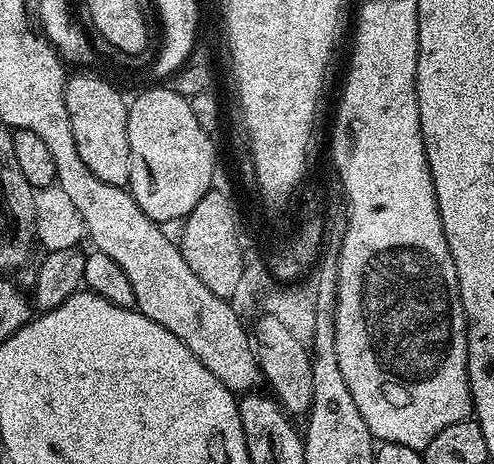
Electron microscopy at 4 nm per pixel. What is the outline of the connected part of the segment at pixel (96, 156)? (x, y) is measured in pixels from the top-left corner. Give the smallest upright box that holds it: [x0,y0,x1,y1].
[65,76,131,186]

